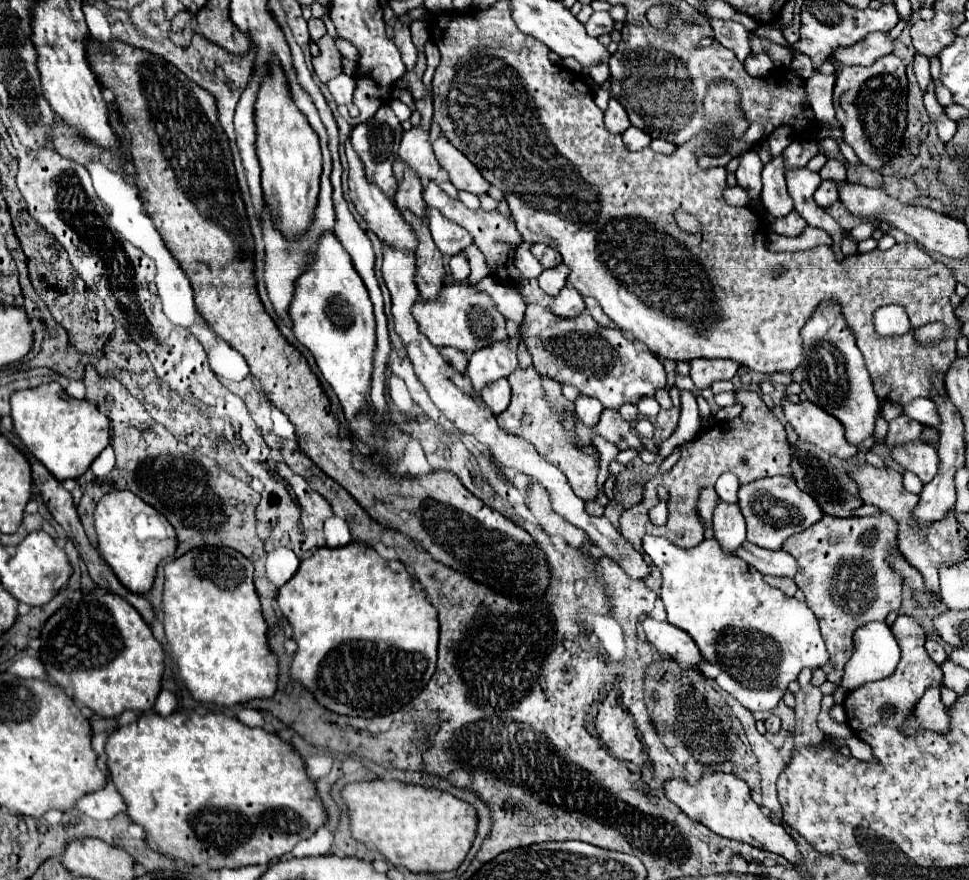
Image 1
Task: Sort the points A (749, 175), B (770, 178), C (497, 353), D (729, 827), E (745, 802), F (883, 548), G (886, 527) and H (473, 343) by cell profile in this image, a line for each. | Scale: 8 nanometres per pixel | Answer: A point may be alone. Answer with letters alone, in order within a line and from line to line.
A
B
C
D E
F G
H

